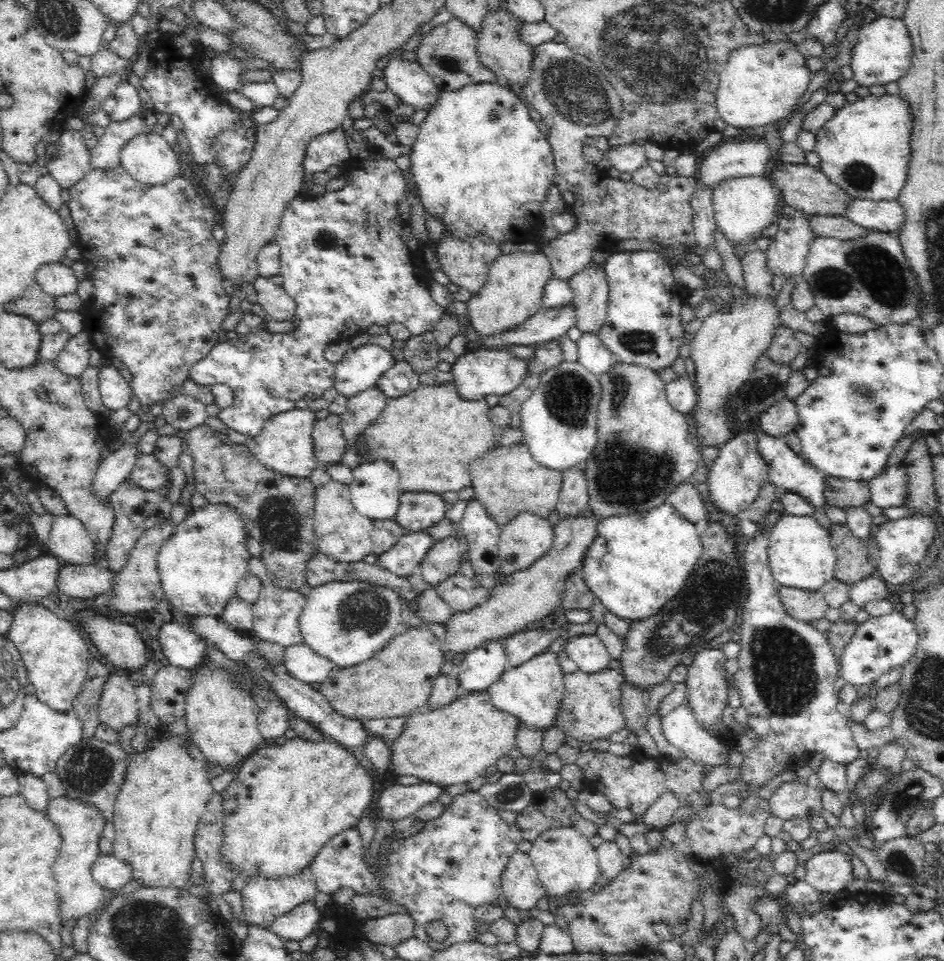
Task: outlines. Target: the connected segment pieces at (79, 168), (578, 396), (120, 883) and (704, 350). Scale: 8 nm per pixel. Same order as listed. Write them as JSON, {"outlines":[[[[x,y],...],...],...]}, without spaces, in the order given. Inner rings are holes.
{"outlines":[[[[68,127],[66,132],[54,139],[60,140],[60,153],[55,158],[48,158],[46,167],[62,188],[70,188],[93,169],[90,148],[84,136],[83,132]]],[[[563,360],[541,374],[538,388],[522,404],[520,426],[523,442],[539,464],[563,471],[586,464],[597,441],[596,413],[600,395],[601,384],[597,375],[578,361]]],[[[114,854],[100,855],[91,870],[94,880],[106,890],[122,890],[132,880],[132,865]]],[[[730,284],[732,290],[732,300],[734,306],[732,308],[719,308],[704,318],[702,326],[690,336],[688,341],[690,345],[690,358],[695,364],[695,373],[692,376],[695,381],[696,392],[698,394],[698,402],[694,413],[690,415],[691,428],[695,437],[701,440],[701,444],[705,447],[721,447],[736,435],[732,431],[731,422],[727,420],[727,414],[723,410],[725,402],[730,400],[731,396],[750,378],[752,372],[755,371],[758,358],[765,354],[776,336],[776,332],[783,328],[780,314],[782,310],[778,308],[778,300],[774,295],[752,295],[748,293],[745,287]]]]}

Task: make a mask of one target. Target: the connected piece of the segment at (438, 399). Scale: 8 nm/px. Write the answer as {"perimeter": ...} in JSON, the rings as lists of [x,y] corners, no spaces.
{"perimeter":[[[453,381],[441,383],[439,386],[420,385],[408,394],[387,399],[380,416],[364,430],[359,442],[353,446],[358,452],[361,462],[374,460],[392,460],[400,474],[399,490],[404,492],[458,492],[472,485],[471,462],[482,453],[500,446],[502,429],[497,427],[488,416],[490,407],[485,399],[464,400],[456,390]]]}

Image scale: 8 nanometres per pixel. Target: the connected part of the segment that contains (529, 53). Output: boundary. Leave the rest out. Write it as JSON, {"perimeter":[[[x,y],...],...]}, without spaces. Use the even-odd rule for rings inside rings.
{"perimeter":[[[505,6],[492,10],[484,16],[480,32],[477,32],[477,52],[482,65],[498,73],[500,79],[509,84],[518,84],[524,87],[531,76],[532,64],[535,60],[535,48],[521,40],[520,31],[525,22],[510,13]]]}

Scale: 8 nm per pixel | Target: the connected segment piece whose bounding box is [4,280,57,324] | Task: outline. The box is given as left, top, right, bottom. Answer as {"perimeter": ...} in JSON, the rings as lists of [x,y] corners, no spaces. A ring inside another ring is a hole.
{"perimeter":[[[35,280],[20,298],[9,300],[4,310],[30,317],[40,324],[54,317],[57,312],[56,299],[44,292]]]}

